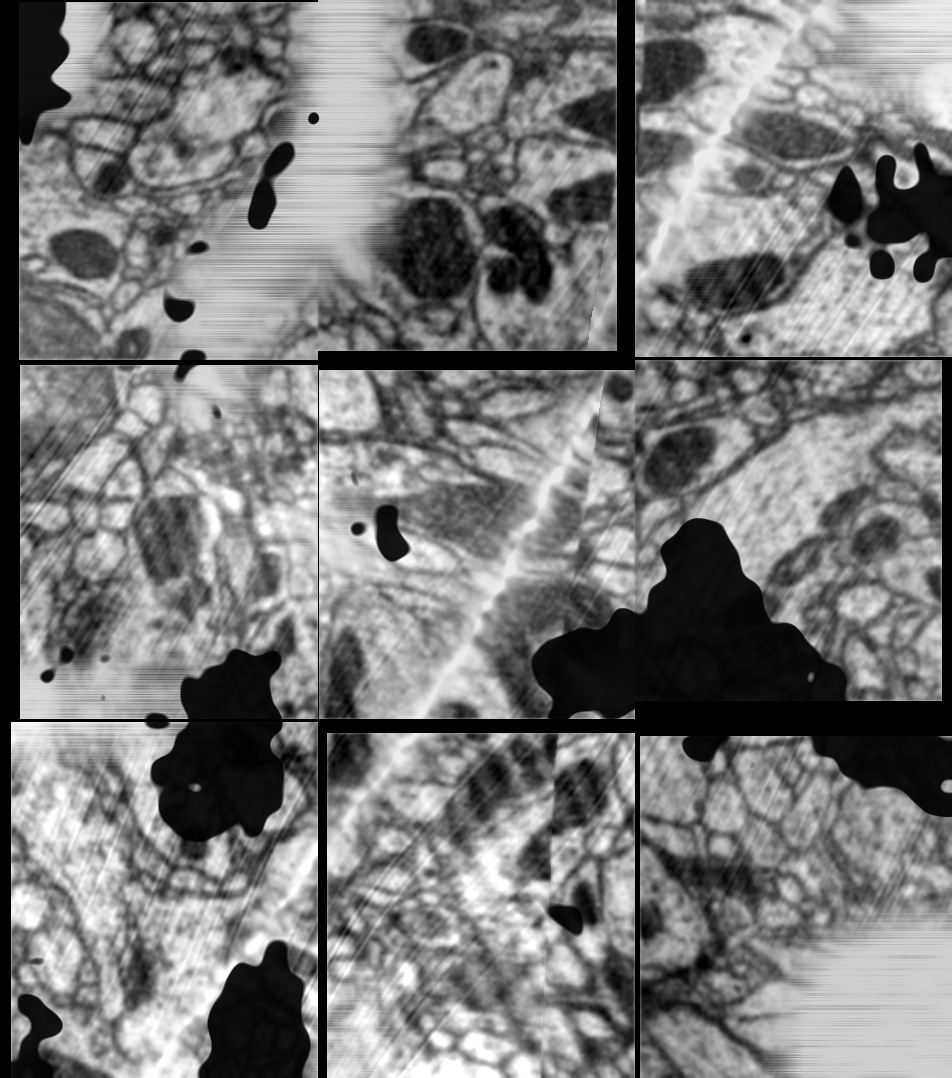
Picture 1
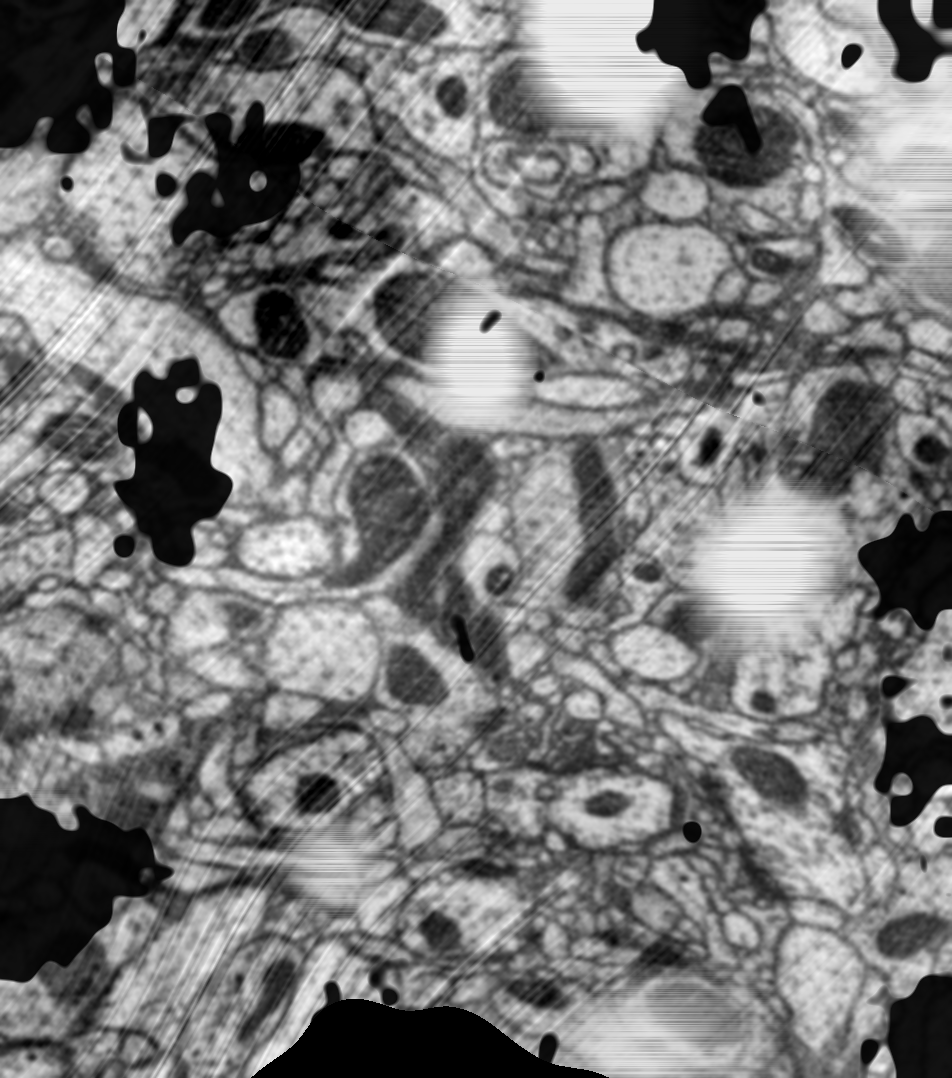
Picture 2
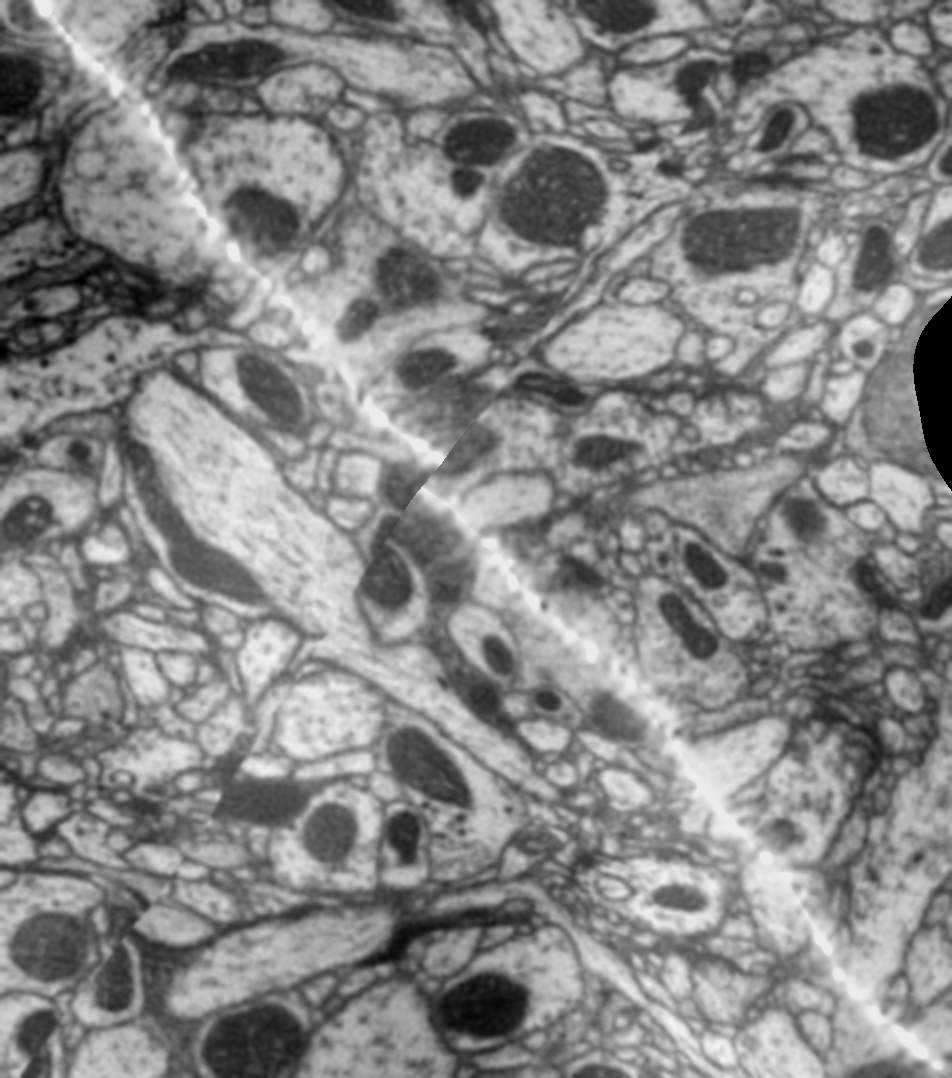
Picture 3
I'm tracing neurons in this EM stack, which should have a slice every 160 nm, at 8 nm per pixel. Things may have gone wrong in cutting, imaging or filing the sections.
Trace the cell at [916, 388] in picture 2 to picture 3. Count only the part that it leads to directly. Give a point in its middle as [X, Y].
[866, 516]

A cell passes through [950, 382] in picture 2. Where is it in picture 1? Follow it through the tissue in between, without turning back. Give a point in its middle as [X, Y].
[85, 513]

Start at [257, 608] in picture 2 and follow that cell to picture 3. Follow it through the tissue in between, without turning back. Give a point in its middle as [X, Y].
[201, 705]

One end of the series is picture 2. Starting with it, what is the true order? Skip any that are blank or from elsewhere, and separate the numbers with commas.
2, 1, 3

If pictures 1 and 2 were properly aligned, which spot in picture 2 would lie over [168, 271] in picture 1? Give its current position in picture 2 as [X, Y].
[844, 175]

